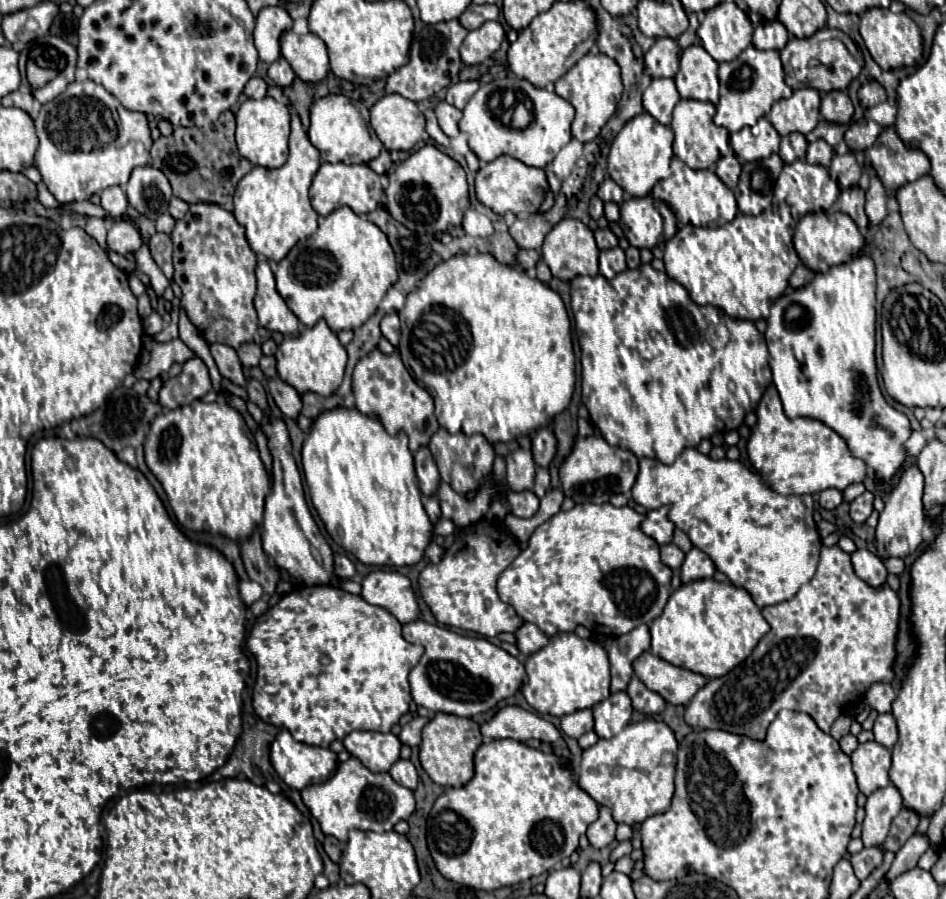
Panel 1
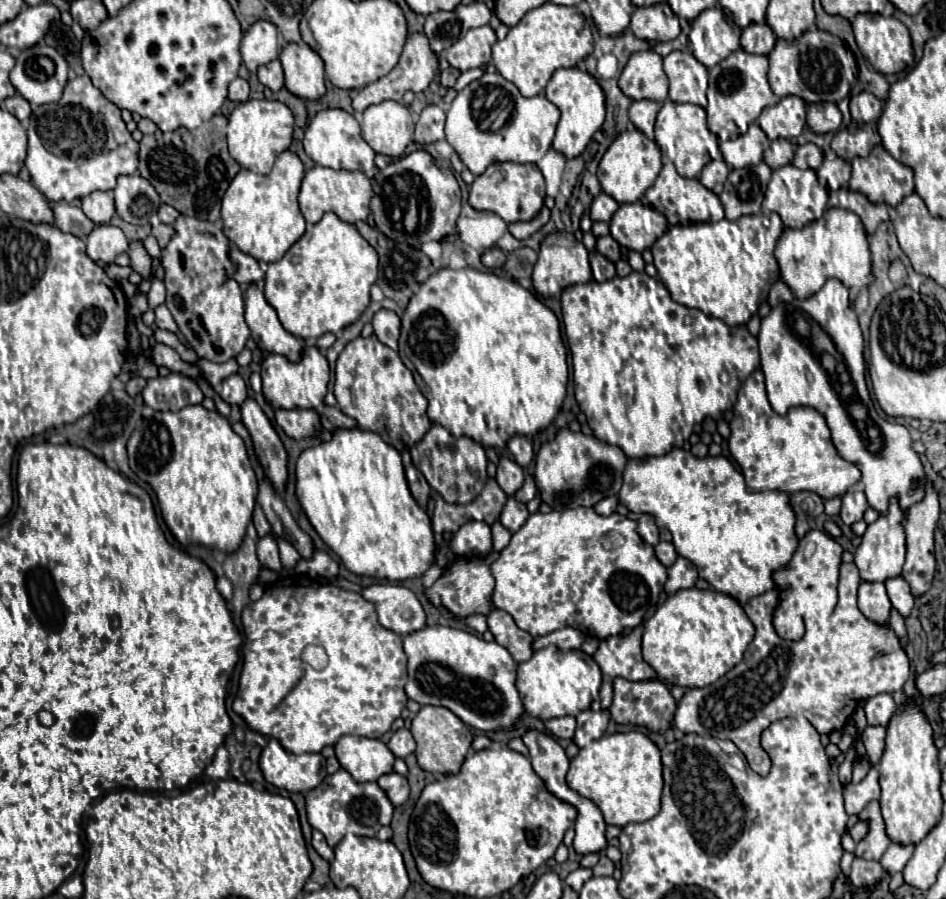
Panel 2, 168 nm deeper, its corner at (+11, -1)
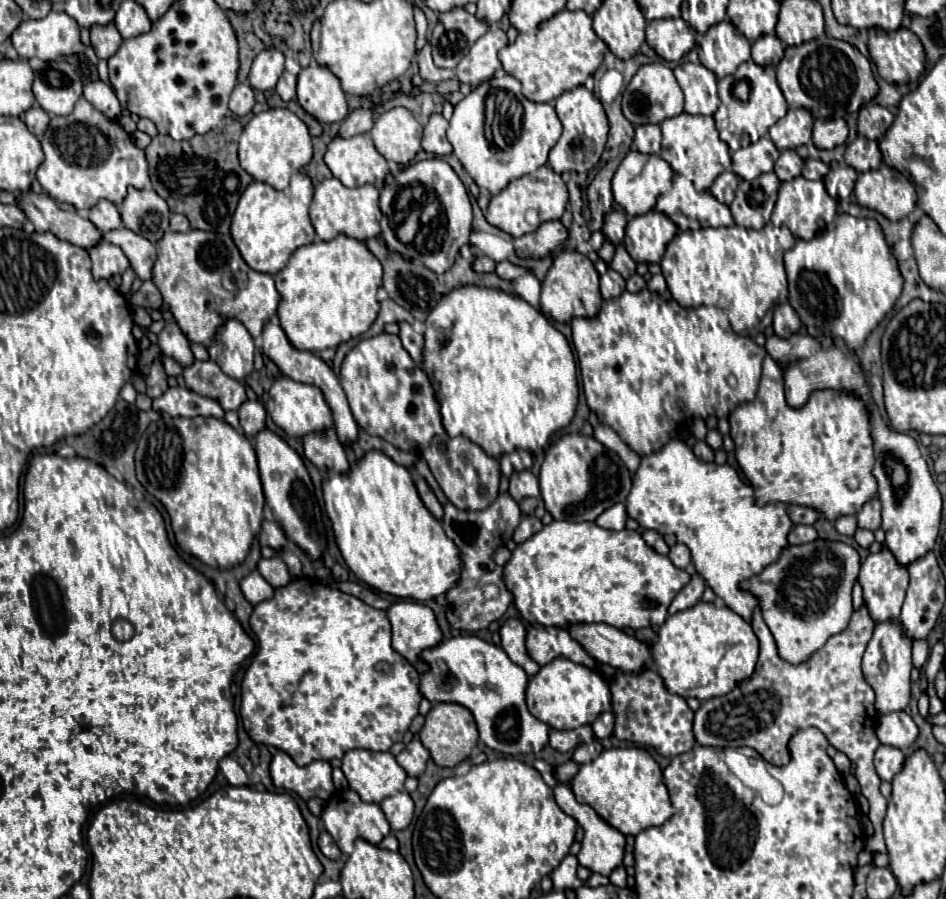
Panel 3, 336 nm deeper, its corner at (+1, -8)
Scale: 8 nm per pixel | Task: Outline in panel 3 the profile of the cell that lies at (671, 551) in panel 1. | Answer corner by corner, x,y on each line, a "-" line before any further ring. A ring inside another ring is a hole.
676,543
674,547
670,547
668,557
676,567
690,569
690,551
688,551
688,547
684,543

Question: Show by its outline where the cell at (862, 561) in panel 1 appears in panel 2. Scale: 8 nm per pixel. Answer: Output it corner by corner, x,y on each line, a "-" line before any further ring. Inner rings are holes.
862,580
858,586
858,608
862,614
874,622
888,622
890,614
890,598
882,582
866,582

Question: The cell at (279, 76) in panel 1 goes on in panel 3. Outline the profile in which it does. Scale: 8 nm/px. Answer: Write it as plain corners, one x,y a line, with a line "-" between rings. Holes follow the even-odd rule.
284,73
276,85
276,93
284,99
284,101
292,101
296,97
296,75
292,73

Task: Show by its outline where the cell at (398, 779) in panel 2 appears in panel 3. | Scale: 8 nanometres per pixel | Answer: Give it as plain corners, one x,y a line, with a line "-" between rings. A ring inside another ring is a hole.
398,793
398,795
384,799
380,803
380,809
382,809
384,817
388,819
392,831
406,829
412,821
412,815
414,815
414,803
408,793

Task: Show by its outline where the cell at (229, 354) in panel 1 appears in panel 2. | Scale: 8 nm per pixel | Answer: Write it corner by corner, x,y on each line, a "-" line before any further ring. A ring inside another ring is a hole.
232,374
232,376
224,378
222,384
220,384
220,396
222,396
228,404
232,404
234,408
240,406
240,404
244,402
244,398
248,396
248,394
246,394
246,384
244,384
244,380
242,380
238,374

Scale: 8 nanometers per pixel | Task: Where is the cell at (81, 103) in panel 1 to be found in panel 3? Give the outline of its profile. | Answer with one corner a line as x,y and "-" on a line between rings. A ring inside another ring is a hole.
84,97
78,99
72,115
66,117
54,117
50,121
48,131
44,133
42,139
42,149
44,149
44,163
36,171
36,179
42,185
42,189
58,203
70,203
76,209
90,209
94,207
100,199
108,199
114,205
122,203
126,197
128,187
134,189
146,189
150,185
148,177
148,161
142,149
138,149
130,135
116,123
104,117
100,111
96,111

